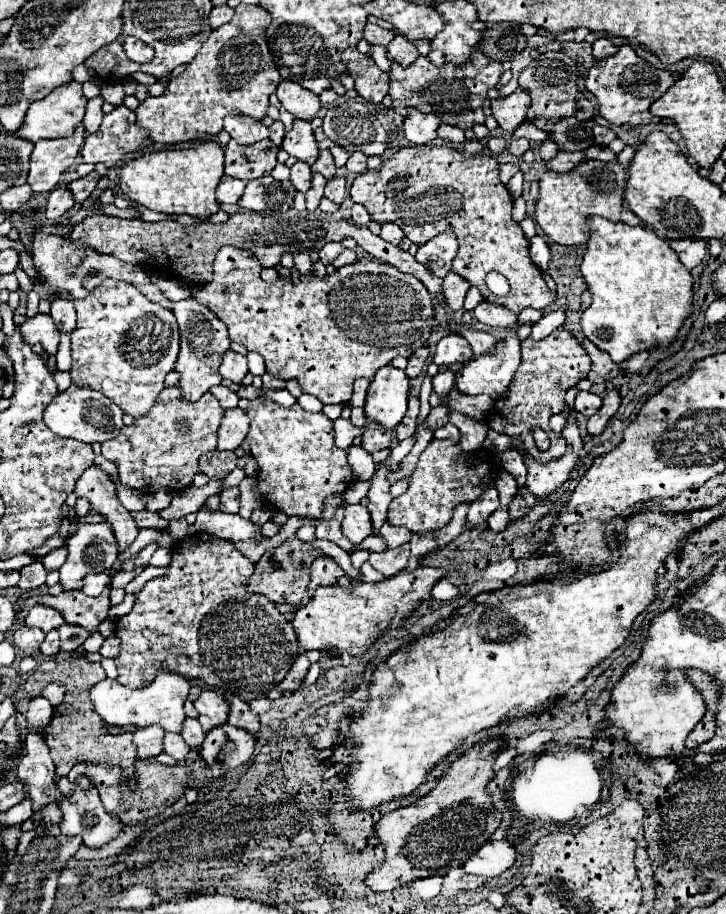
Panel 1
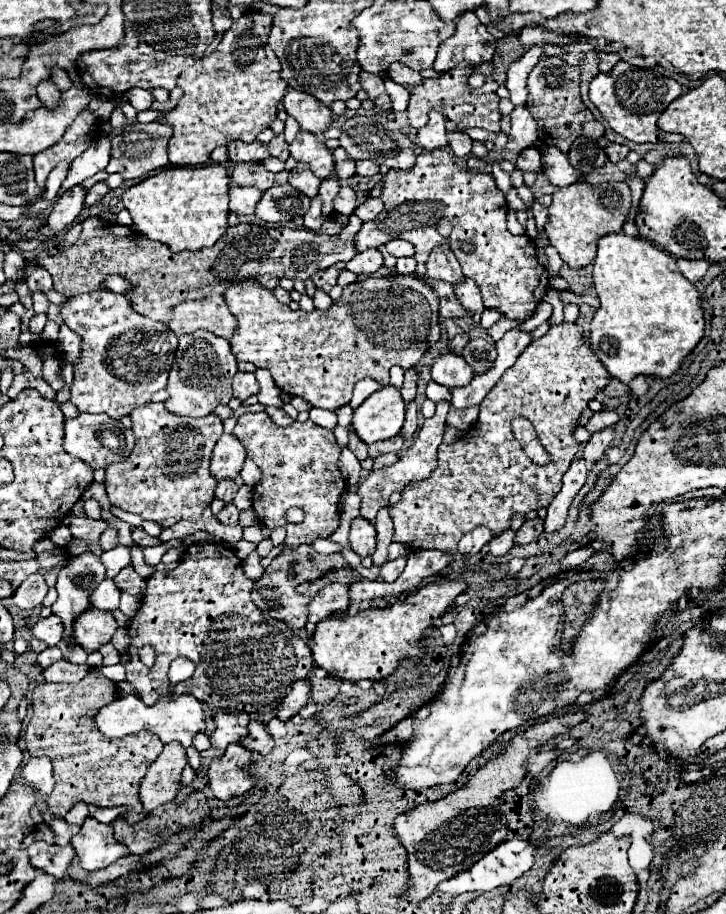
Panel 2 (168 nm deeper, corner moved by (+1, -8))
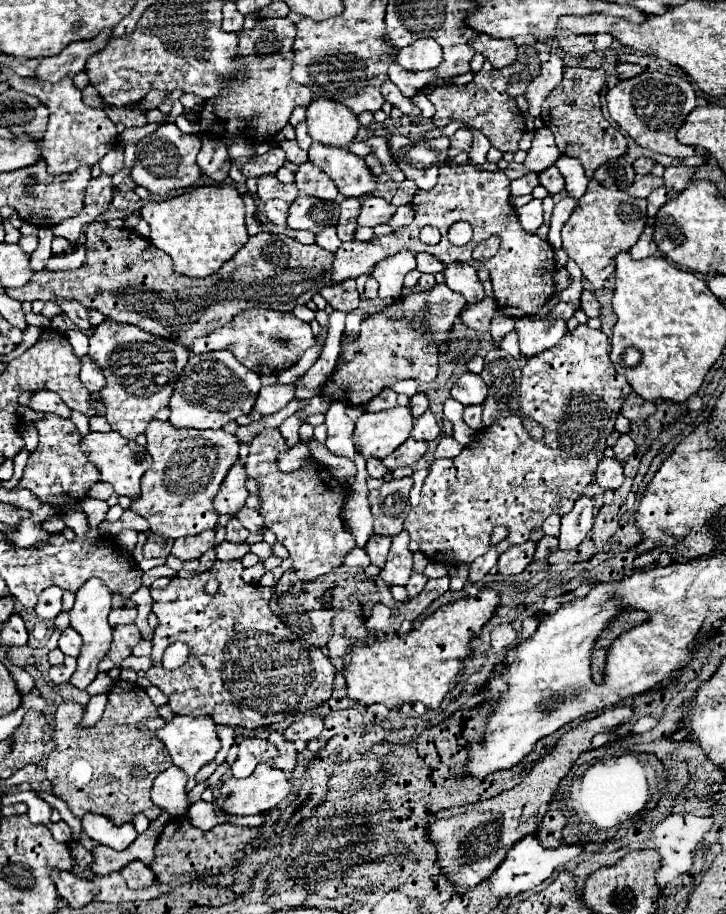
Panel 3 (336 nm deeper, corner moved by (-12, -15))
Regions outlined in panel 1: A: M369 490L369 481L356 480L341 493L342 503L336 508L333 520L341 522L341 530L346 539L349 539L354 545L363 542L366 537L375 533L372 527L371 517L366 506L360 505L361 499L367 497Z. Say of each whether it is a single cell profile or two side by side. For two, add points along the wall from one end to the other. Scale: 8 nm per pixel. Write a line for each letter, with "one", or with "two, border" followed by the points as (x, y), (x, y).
A: two, border (359, 504), (349, 504), (343, 511), (341, 522)

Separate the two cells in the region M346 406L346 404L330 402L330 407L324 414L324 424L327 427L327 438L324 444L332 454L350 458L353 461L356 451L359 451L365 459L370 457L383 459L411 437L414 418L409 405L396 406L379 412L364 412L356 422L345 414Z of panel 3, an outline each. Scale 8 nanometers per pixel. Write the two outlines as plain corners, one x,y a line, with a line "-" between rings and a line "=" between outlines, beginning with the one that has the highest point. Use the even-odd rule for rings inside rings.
330,402
330,407
324,414
324,424
327,427
325,446
332,454
354,460
356,454
353,432
355,422
347,416
346,404
=
408,406
364,412
355,422
353,442
365,459
383,459
411,437
414,418

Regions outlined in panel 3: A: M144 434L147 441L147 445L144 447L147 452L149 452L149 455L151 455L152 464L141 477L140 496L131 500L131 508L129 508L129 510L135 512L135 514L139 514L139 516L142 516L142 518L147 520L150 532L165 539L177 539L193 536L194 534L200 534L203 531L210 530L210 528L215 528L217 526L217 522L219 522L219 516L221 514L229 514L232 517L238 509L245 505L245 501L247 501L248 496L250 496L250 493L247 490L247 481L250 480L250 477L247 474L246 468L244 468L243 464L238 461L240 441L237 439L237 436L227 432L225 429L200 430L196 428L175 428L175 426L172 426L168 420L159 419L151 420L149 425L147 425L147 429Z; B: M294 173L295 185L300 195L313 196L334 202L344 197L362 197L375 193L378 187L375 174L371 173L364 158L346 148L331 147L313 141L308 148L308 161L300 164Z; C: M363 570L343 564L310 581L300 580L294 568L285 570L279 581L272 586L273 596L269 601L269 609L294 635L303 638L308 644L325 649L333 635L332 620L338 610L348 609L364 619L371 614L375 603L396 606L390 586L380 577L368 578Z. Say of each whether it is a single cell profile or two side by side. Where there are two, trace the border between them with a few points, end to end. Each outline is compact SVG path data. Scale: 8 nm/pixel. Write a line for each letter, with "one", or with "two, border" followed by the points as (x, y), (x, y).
A: two, border (237, 462), (228, 470), (212, 499), (212, 506), (220, 514)
B: two, border (308, 161), (314, 163), (334, 183), (340, 196)
C: one

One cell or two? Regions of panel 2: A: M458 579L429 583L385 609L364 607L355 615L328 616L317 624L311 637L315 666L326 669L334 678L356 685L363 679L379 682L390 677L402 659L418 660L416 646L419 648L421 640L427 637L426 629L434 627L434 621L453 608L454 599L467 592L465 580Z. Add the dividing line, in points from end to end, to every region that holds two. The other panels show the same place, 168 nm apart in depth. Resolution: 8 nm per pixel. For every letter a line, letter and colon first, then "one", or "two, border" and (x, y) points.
A: one

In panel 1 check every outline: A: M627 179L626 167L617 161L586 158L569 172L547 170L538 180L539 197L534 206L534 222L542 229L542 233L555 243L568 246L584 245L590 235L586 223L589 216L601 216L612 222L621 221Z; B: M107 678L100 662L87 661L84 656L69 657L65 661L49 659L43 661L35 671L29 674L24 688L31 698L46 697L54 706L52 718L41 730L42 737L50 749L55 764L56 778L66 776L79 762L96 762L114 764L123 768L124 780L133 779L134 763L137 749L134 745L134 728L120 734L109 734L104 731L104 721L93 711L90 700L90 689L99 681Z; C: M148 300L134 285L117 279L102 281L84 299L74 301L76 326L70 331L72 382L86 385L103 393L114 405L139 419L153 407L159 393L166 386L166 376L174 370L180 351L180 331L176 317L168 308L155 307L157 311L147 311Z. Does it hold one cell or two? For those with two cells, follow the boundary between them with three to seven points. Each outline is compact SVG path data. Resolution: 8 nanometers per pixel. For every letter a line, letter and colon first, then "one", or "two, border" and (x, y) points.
A: one
B: two, border (42, 695), (41, 690), (49, 682), (59, 681), (65, 692), (60, 703), (54, 706)
C: one

